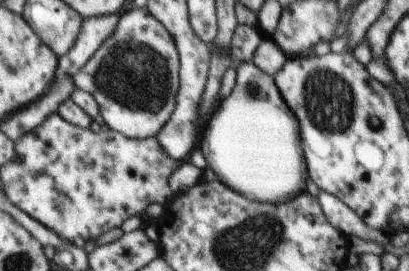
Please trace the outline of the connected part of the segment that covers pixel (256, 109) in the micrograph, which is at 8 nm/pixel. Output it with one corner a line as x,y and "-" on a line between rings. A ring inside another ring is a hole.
252,62
242,64
236,71
233,91
218,102
204,122
197,147
225,186
252,201
283,204
306,192
310,179
298,119
290,113
273,76
-
248,121
256,121
256,125
248,125

